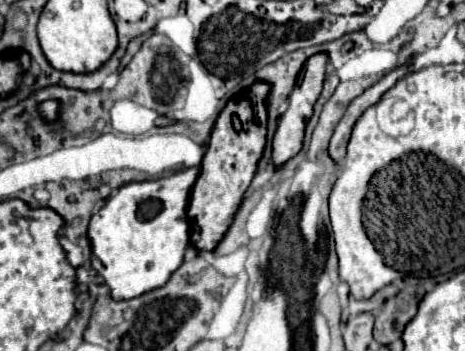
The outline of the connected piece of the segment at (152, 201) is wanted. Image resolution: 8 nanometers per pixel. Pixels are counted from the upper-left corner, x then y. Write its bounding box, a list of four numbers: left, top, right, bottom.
[88,168,200,300]

